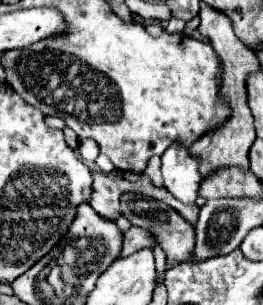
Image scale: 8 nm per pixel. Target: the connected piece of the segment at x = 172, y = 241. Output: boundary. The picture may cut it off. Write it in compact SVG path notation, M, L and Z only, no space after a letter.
M151 200L151 212L147 210L137 212L135 208L123 208L121 214L127 216L133 222L133 226L147 228L151 234L155 234L155 238L159 240L161 248L167 254L169 266L187 262L187 258L193 256L195 230L181 214L177 214L167 204Z

